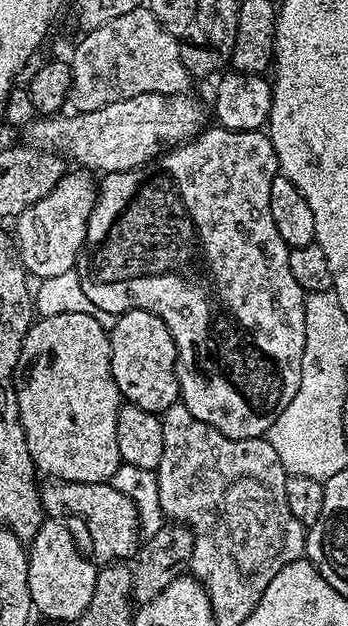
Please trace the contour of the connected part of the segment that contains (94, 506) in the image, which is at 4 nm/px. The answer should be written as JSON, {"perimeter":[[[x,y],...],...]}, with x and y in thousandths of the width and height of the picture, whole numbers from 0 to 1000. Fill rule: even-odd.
{"perimeter":[[[147,765],[121,776],[118,786],[126,821],[158,823],[167,821],[158,819],[167,813],[184,813],[187,818],[218,819],[233,831],[250,832],[250,851],[261,856],[264,879],[259,877],[259,882],[287,898],[353,899],[397,885],[405,875],[399,818],[368,794],[348,791],[348,784],[336,784],[330,775],[302,768],[210,772],[207,768],[178,770]]]}

